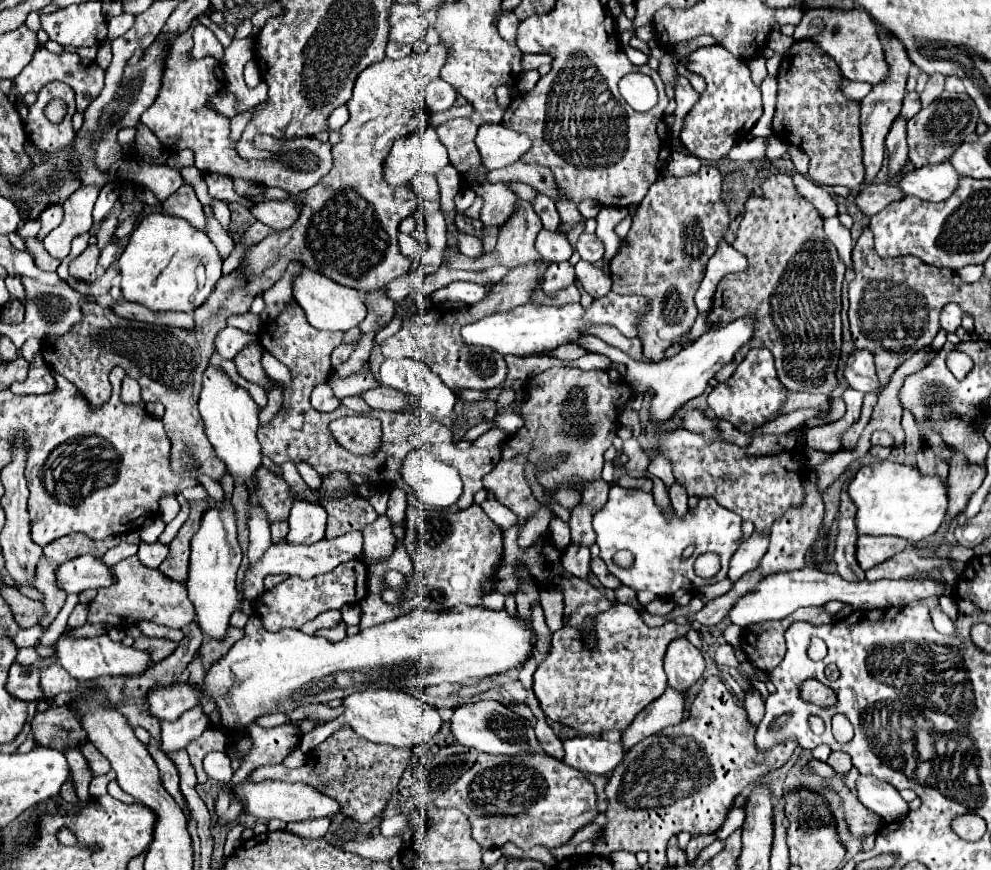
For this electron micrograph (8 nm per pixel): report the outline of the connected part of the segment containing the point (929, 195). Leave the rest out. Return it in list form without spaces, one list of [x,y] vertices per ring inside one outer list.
[[[944,161],[938,165],[926,165],[926,167],[902,173],[900,179],[896,181],[896,187],[904,195],[938,203],[950,197],[958,179],[960,175],[954,171],[954,167],[950,167],[950,163]]]

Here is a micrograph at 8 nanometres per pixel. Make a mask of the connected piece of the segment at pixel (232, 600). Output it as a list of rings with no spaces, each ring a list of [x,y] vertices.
[[[228,497],[222,501],[214,501],[214,507],[204,515],[200,531],[192,539],[192,555],[190,555],[190,573],[188,573],[188,599],[196,609],[196,619],[204,633],[212,639],[222,639],[226,635],[228,619],[238,609],[238,591],[236,590],[236,574],[242,551],[236,543],[236,509]]]

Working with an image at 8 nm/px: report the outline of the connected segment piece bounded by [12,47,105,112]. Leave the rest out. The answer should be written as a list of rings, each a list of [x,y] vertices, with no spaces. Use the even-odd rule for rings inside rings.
[[[38,47],[34,51],[34,57],[32,61],[22,69],[22,73],[18,77],[14,77],[12,81],[12,87],[16,89],[18,95],[26,95],[26,93],[38,93],[46,83],[50,81],[66,81],[68,85],[72,85],[72,89],[75,92],[76,97],[76,109],[78,112],[84,112],[84,109],[92,103],[92,99],[98,97],[104,87],[105,71],[98,67],[96,61],[88,61],[88,59],[82,59],[80,55],[76,53],[62,53],[62,55],[56,55],[56,53],[50,53],[46,47]]]

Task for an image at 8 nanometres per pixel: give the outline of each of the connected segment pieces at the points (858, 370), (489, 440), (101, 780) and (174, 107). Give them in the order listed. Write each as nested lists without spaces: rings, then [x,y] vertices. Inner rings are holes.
[[[854,347],[844,365],[844,379],[852,389],[858,389],[864,393],[874,391],[878,387],[874,355],[868,349]]]
[[[490,429],[484,435],[480,435],[472,445],[474,447],[496,447],[496,445],[502,445],[504,439],[506,439],[506,435],[500,429]]]
[[[110,771],[108,775],[102,775],[102,777],[96,777],[96,779],[92,779],[90,781],[90,795],[92,797],[102,797],[102,795],[106,795],[108,791],[106,791],[106,785],[108,785],[108,781],[112,781],[116,775],[114,775],[114,771]]]
[[[198,19],[190,23],[186,31],[182,31],[178,37],[168,39],[168,49],[164,55],[164,75],[162,75],[162,87],[156,97],[156,101],[141,115],[140,121],[146,123],[146,127],[160,139],[160,143],[168,151],[182,151],[192,149],[196,167],[202,173],[220,173],[226,177],[240,177],[248,179],[266,187],[280,187],[288,191],[290,195],[298,195],[310,187],[314,187],[326,173],[332,169],[332,143],[330,141],[318,141],[314,137],[294,137],[292,139],[274,139],[269,135],[259,135],[254,139],[254,145],[258,149],[266,149],[273,153],[274,157],[269,161],[252,161],[242,159],[236,151],[236,143],[230,139],[230,119],[214,113],[208,105],[208,101],[222,89],[222,77],[218,75],[220,63],[214,57],[202,57],[200,61],[188,61],[186,55],[194,45],[194,29],[200,25]],[[308,149],[319,159],[319,165],[313,171],[292,171],[277,161],[278,151],[302,151]]]

